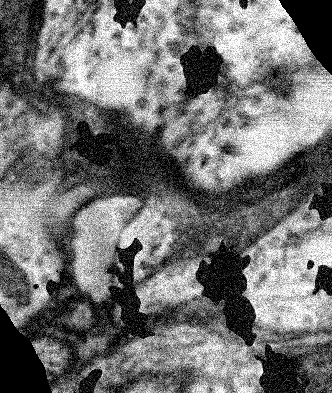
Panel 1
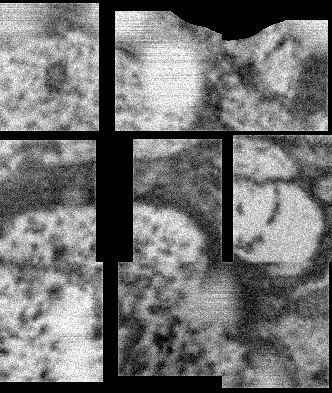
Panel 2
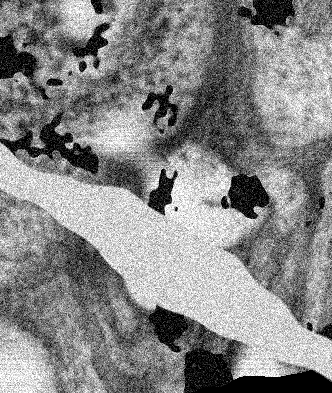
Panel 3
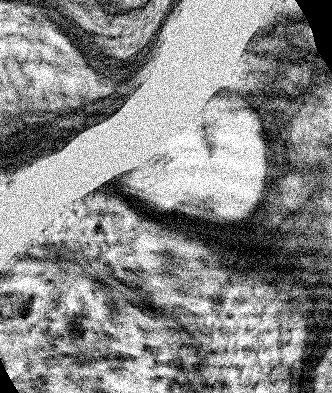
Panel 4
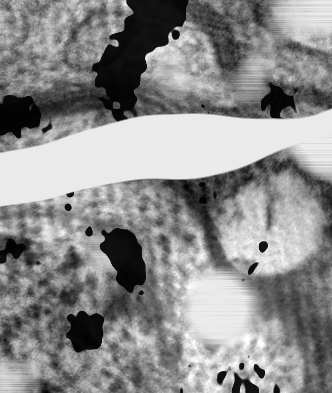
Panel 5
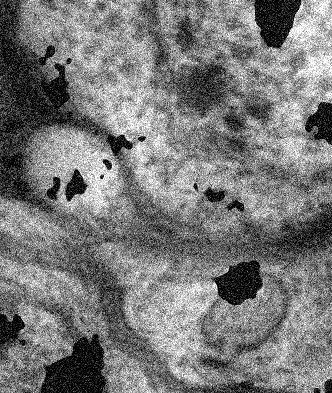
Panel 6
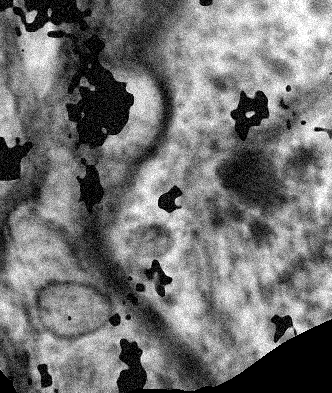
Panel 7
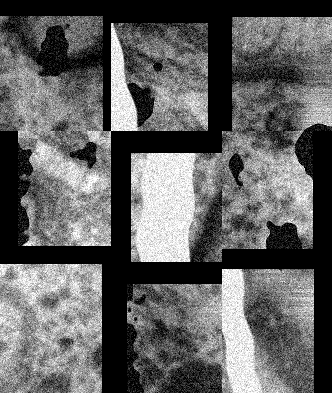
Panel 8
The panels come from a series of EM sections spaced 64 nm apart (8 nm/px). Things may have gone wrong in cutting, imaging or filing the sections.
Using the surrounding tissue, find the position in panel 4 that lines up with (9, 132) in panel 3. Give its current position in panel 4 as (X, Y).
(208, 374)

